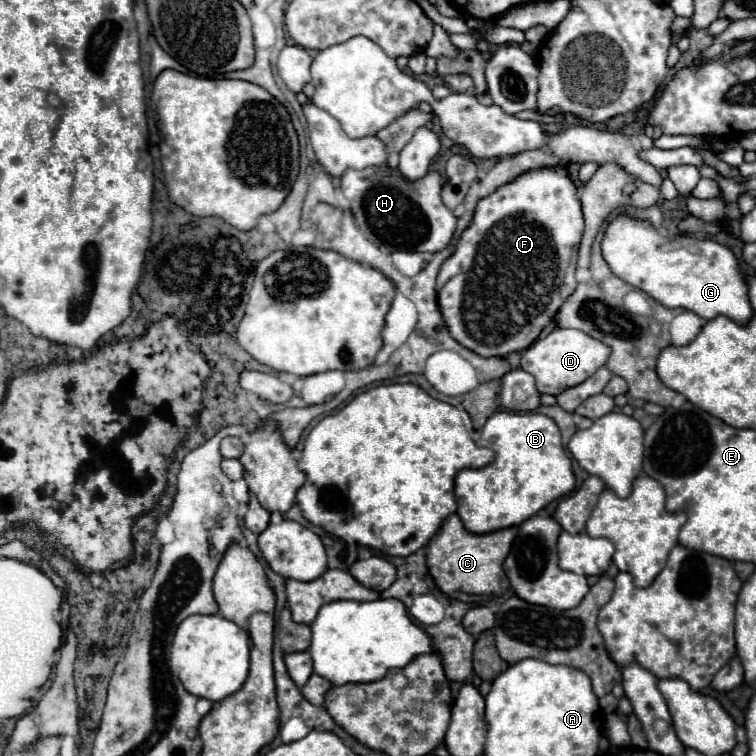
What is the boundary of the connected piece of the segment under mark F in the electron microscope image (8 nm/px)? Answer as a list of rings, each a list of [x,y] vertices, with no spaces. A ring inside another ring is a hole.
[[[562,165],[540,167],[540,169],[534,169],[534,171],[526,171],[518,179],[514,179],[512,183],[506,183],[506,185],[498,187],[494,193],[490,193],[488,197],[480,199],[478,205],[476,205],[474,219],[472,219],[470,227],[466,227],[466,231],[460,235],[454,253],[442,263],[440,273],[438,273],[438,275],[450,275],[450,279],[442,285],[442,289],[438,289],[438,305],[440,305],[442,317],[446,321],[446,327],[448,327],[450,335],[460,345],[474,351],[480,357],[504,357],[508,353],[522,351],[522,349],[530,347],[536,341],[536,337],[540,335],[540,331],[552,321],[552,317],[556,315],[560,305],[566,301],[566,297],[572,295],[572,291],[576,289],[574,269],[576,269],[576,251],[578,251],[582,231],[584,231],[584,219],[582,219],[580,201],[578,201],[578,195],[576,195],[576,185],[572,183],[572,179],[568,175],[568,169],[562,167]]]

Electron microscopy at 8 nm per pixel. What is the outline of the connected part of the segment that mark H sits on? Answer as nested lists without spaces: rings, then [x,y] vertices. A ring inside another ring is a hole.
[[[386,163],[362,171],[350,169],[340,177],[340,189],[350,201],[356,225],[366,233],[366,239],[386,253],[394,249],[436,253],[442,251],[454,235],[456,217],[440,199],[442,177],[438,171],[408,181],[396,171],[390,171]]]

